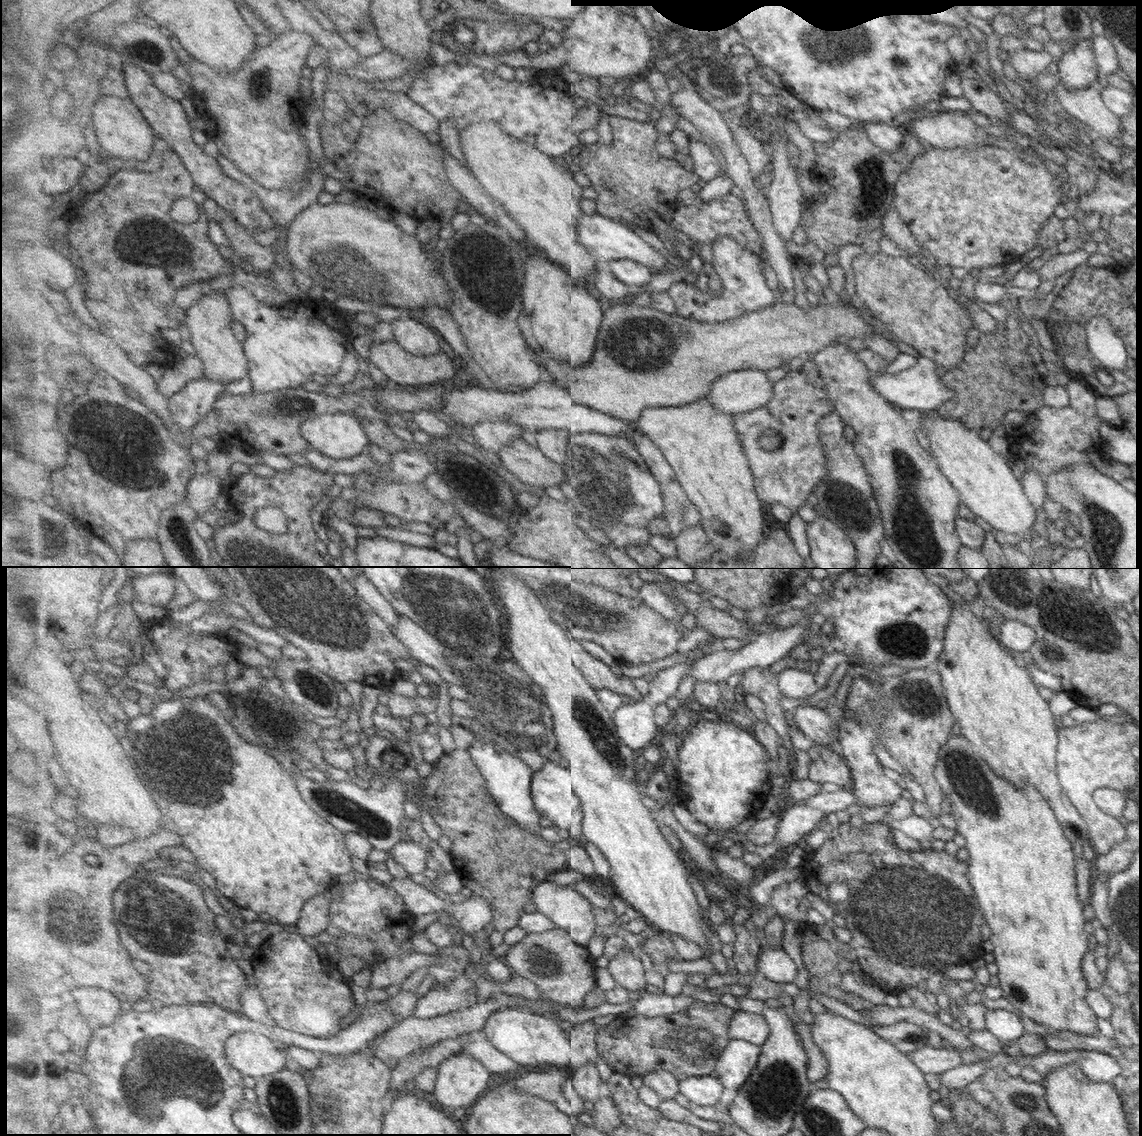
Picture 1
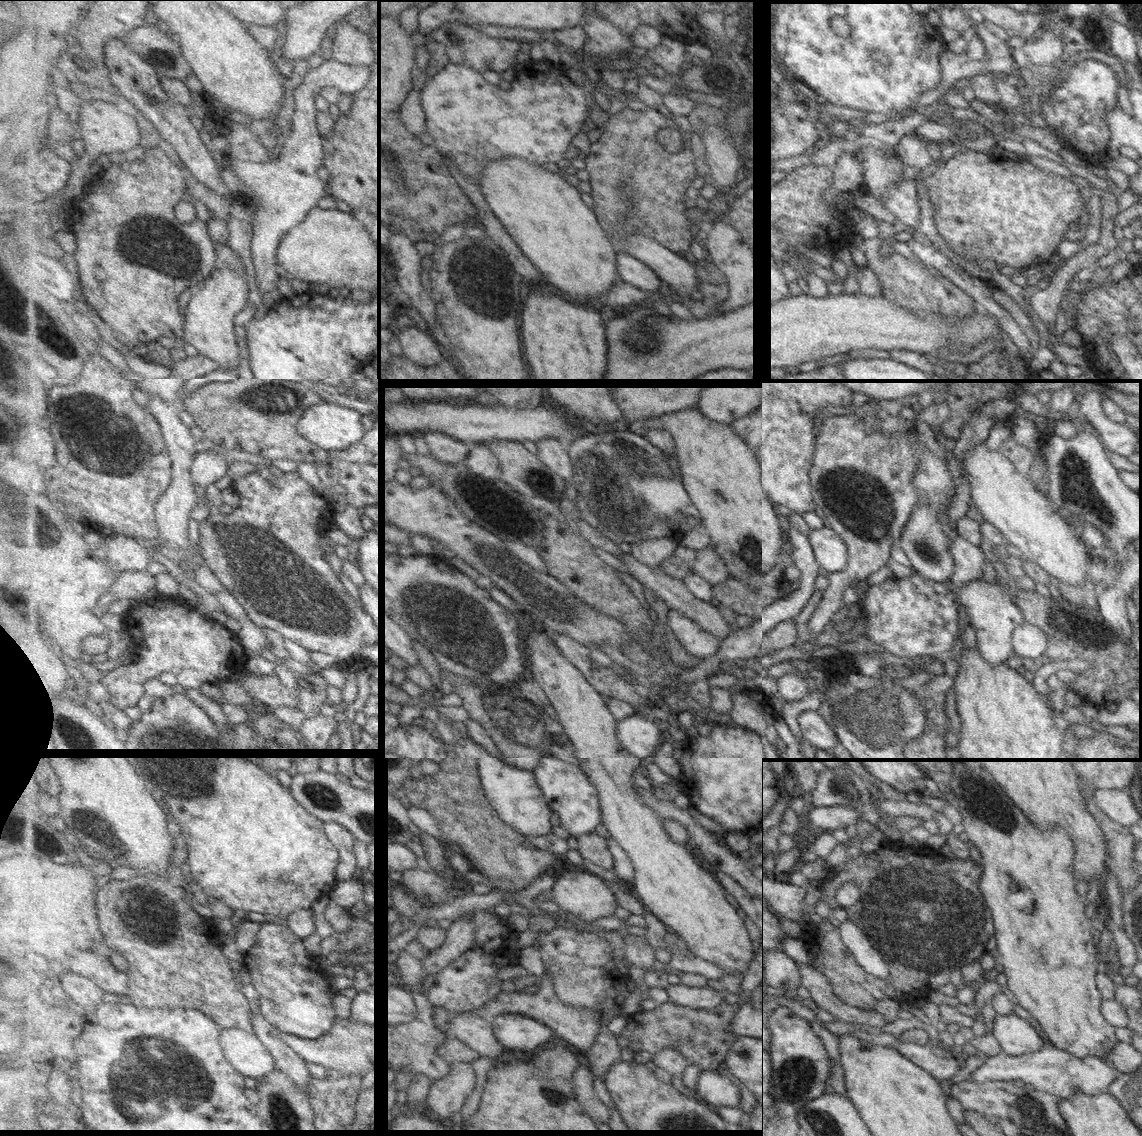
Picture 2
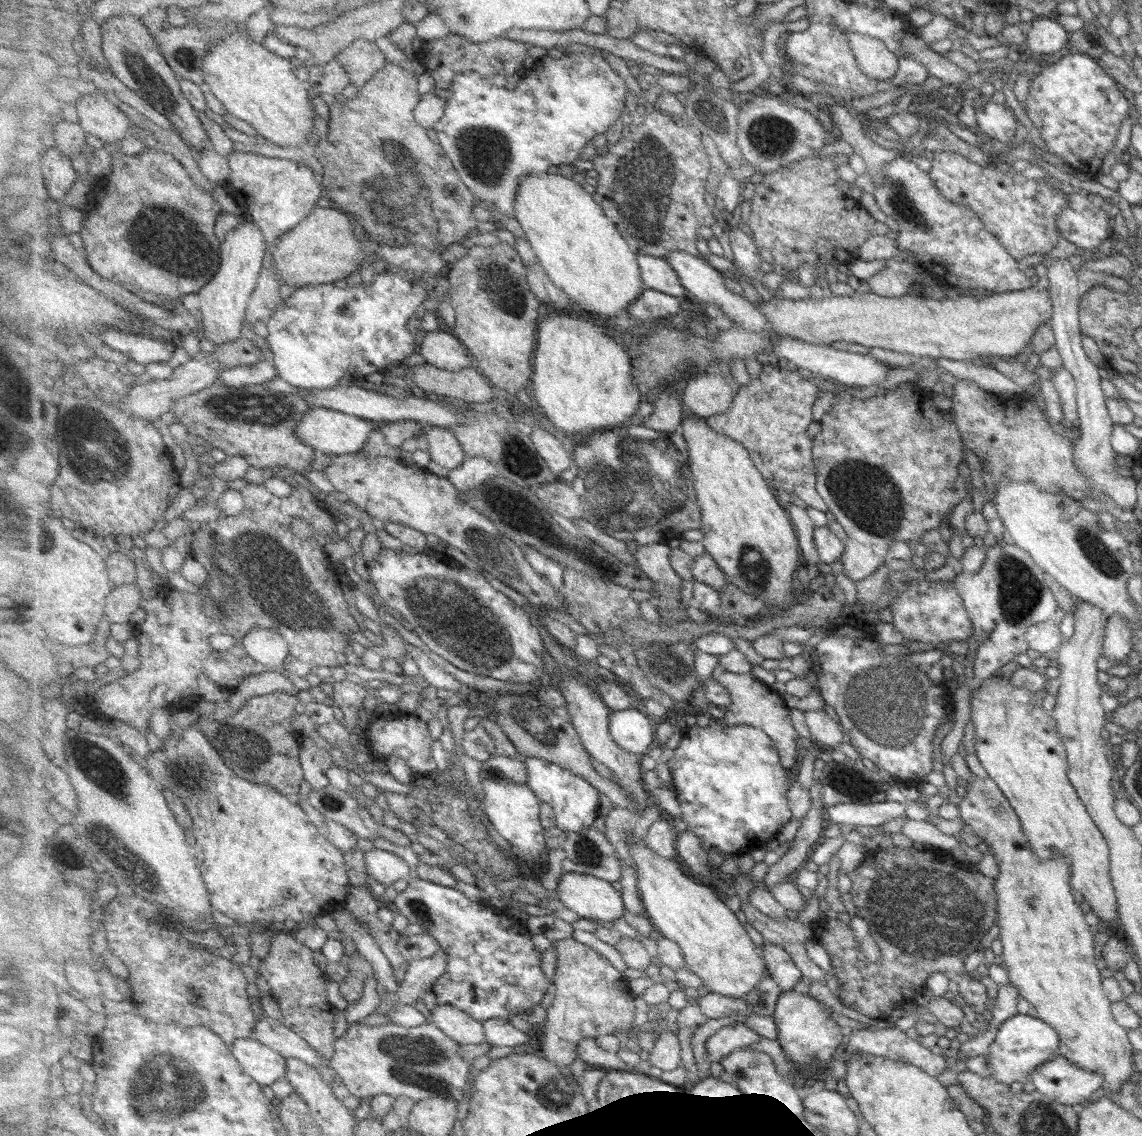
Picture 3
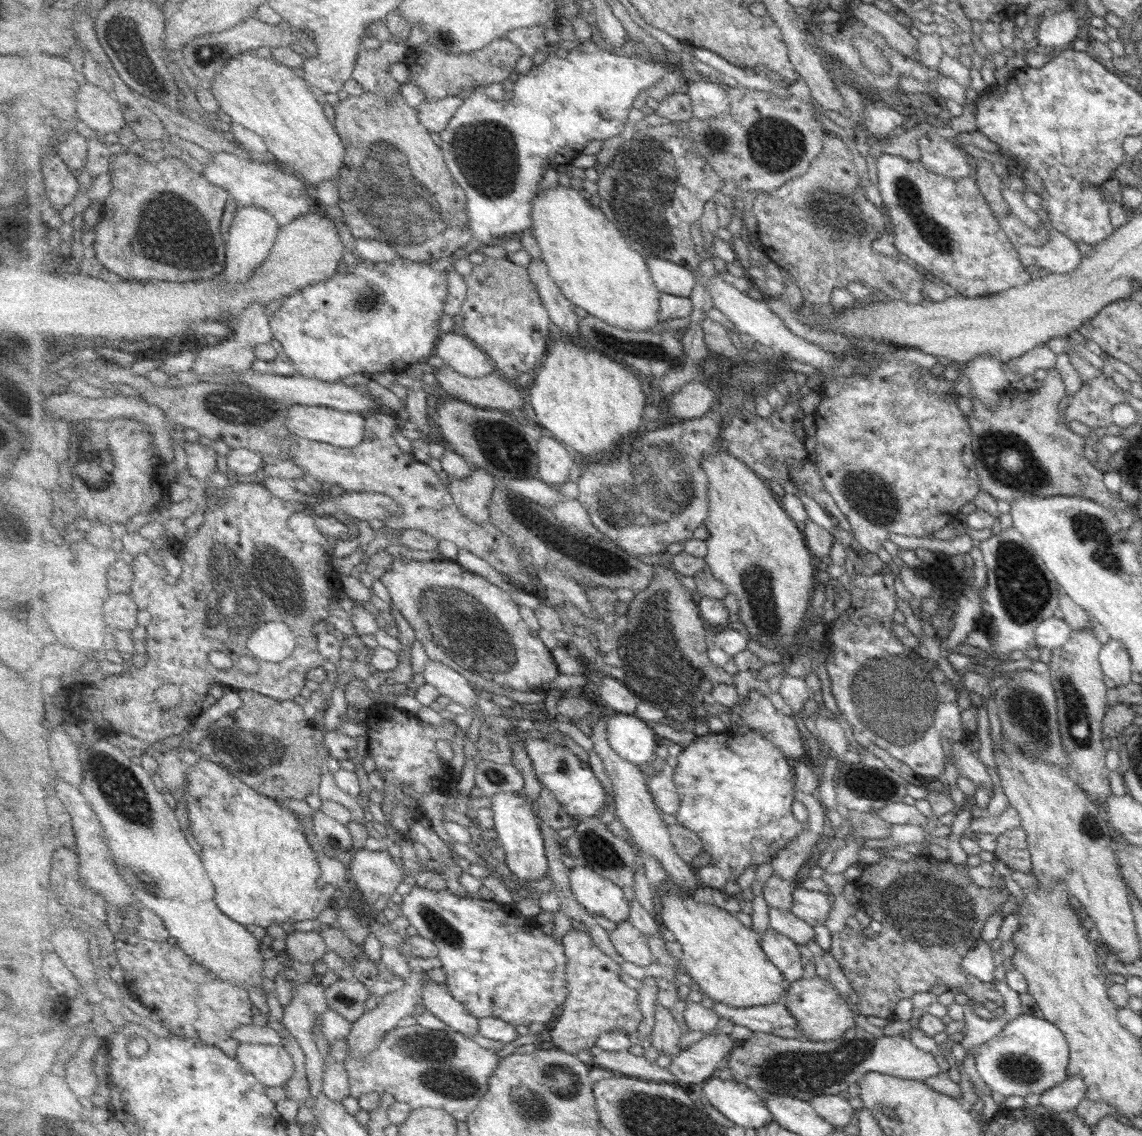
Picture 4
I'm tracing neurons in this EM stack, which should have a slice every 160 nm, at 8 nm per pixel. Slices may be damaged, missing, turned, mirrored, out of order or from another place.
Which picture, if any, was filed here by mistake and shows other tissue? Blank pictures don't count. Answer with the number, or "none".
none

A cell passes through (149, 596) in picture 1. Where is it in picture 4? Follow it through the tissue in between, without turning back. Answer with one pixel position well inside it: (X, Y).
(121, 611)

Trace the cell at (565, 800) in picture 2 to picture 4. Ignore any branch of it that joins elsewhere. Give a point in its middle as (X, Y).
(575, 785)

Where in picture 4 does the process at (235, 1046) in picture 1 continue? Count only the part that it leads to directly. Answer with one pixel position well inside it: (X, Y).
(271, 1065)

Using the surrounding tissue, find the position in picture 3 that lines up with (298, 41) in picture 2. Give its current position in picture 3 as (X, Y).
(302, 40)

